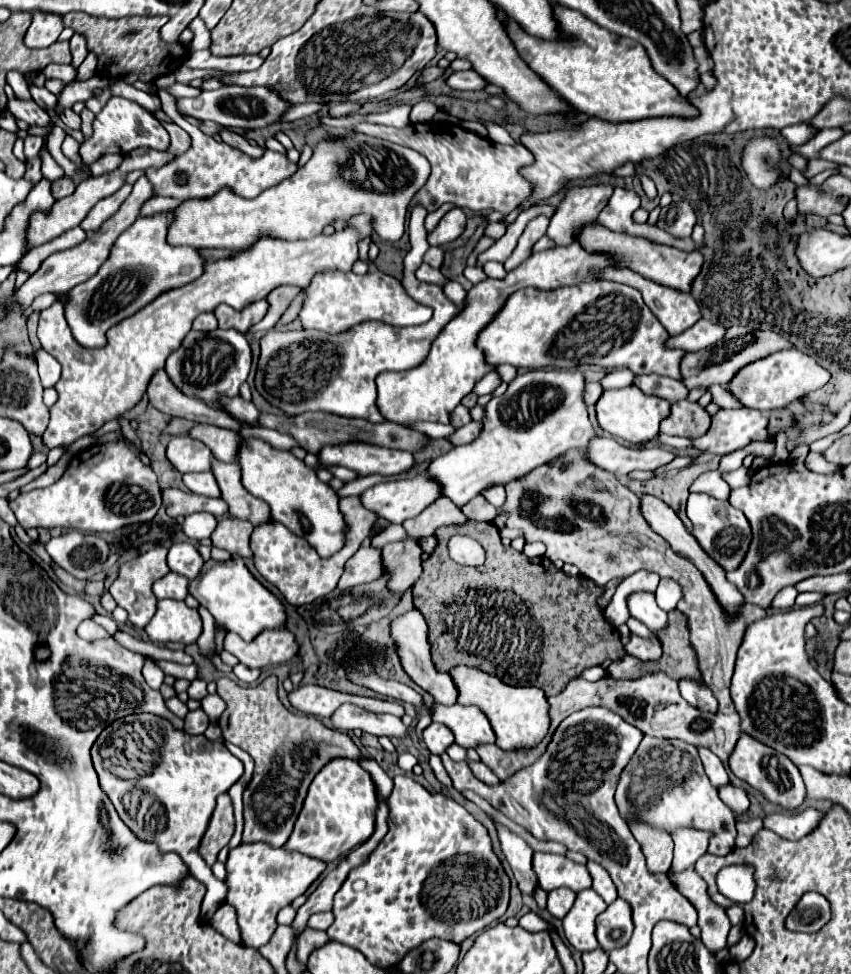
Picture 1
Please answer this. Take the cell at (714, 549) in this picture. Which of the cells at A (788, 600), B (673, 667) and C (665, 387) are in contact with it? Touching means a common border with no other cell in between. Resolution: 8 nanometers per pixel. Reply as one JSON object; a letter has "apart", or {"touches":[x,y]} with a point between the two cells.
{"A":"apart","B":"apart","C":"apart"}

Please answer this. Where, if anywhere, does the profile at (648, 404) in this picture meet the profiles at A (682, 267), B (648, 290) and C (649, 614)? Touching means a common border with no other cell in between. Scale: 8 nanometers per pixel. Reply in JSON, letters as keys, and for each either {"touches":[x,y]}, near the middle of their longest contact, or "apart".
{"A":"apart","B":"apart","C":"apart"}

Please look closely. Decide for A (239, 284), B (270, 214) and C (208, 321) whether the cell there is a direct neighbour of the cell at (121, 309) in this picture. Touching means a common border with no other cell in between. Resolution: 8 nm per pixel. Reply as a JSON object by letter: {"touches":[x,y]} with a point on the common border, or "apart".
{"A":{"touches":[119,321]},"B":{"touches":[175,245]},"C":"apart"}

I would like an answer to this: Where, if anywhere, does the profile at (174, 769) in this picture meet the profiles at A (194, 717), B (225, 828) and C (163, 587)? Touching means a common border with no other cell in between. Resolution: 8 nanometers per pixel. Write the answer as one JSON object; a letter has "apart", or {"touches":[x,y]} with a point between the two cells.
{"A":{"touches":[191,733]},"B":{"touches":[206,830]},"C":"apart"}

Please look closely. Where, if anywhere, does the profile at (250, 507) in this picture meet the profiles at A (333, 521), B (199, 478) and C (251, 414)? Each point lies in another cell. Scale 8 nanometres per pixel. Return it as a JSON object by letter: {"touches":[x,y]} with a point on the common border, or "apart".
{"A":{"touches":[252,493]},"B":{"touches":[216,482]},"C":"apart"}

